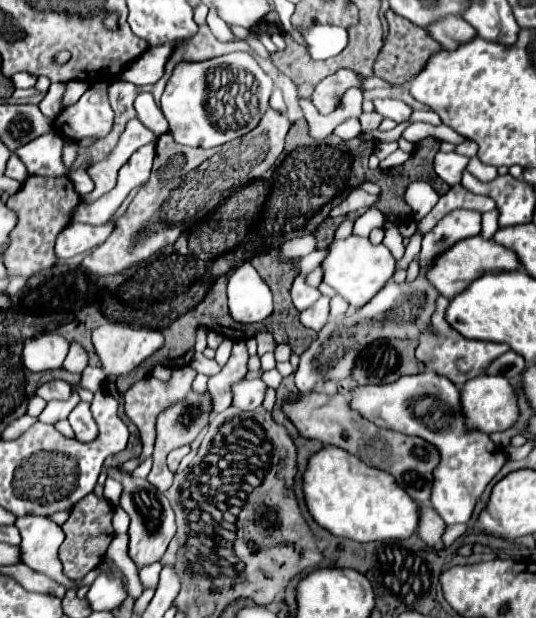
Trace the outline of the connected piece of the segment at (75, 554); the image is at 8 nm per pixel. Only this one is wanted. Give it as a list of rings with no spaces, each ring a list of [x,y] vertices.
[[[88,494],[84,500],[80,500],[72,508],[72,514],[62,524],[62,530],[66,532],[66,540],[62,542],[58,554],[64,564],[64,574],[72,580],[82,580],[90,570],[98,568],[104,562],[110,540],[114,538],[112,506],[108,502],[98,502],[98,498],[94,494]]]

